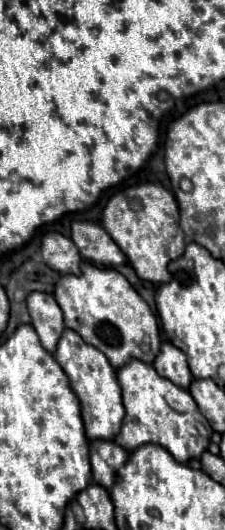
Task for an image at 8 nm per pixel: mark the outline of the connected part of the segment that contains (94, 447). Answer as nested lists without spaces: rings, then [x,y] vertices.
[[[91,441],[91,473],[93,483],[111,489],[115,483],[117,469],[127,461],[127,451],[113,441]]]

